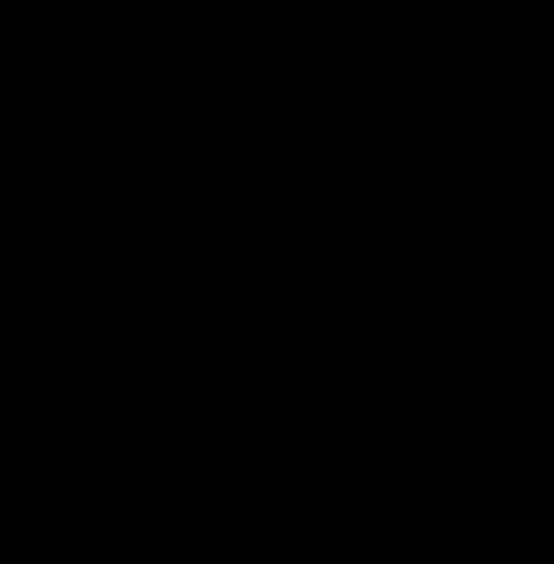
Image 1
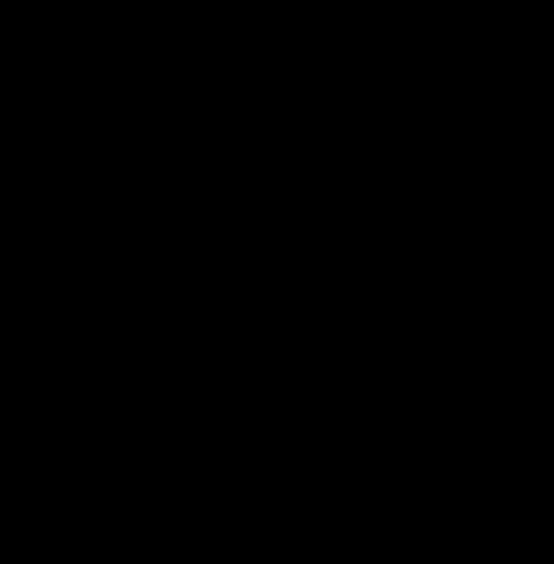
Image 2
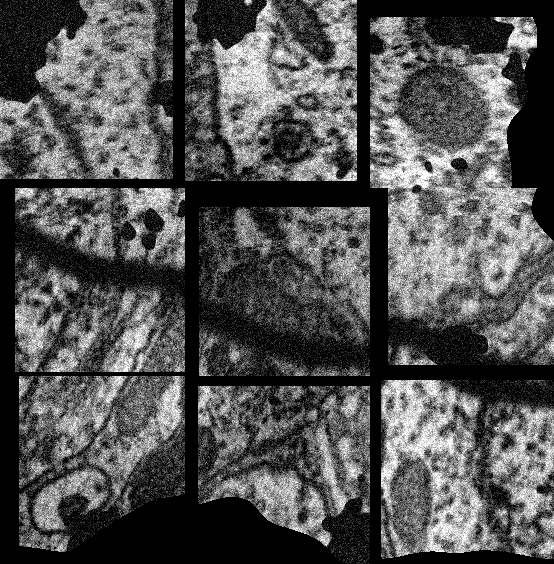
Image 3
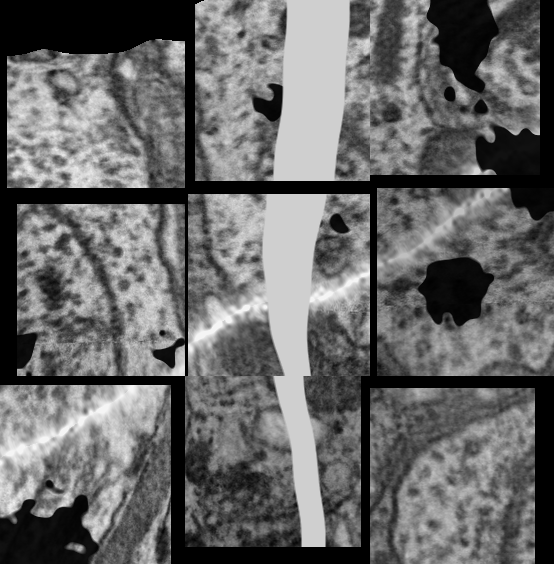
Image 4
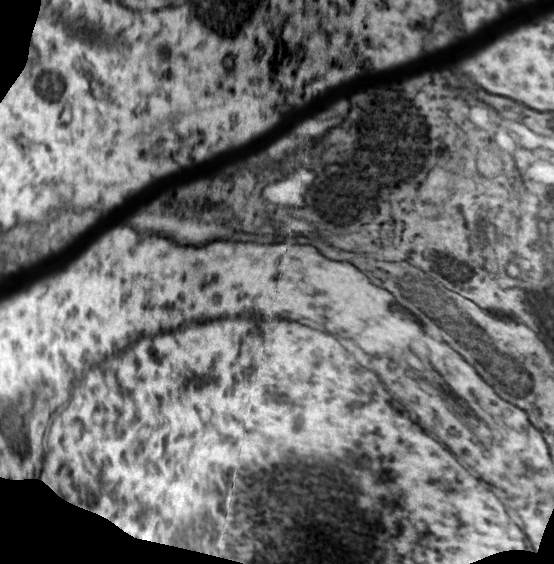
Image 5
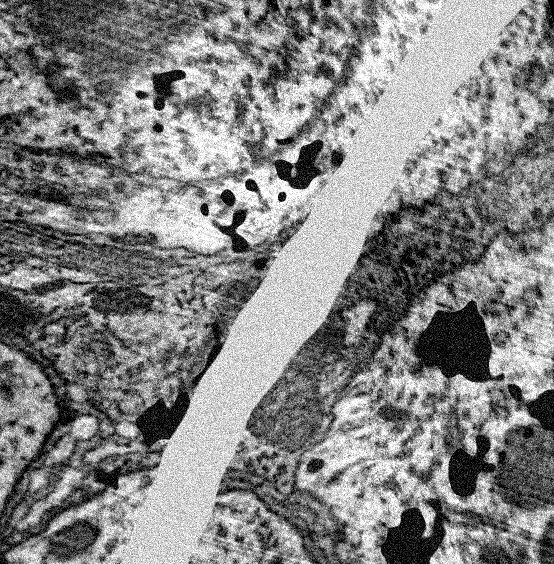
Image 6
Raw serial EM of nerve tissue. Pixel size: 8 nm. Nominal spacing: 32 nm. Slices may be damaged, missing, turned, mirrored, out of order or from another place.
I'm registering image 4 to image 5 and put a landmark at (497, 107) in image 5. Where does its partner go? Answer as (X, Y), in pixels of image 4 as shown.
(381, 501)

